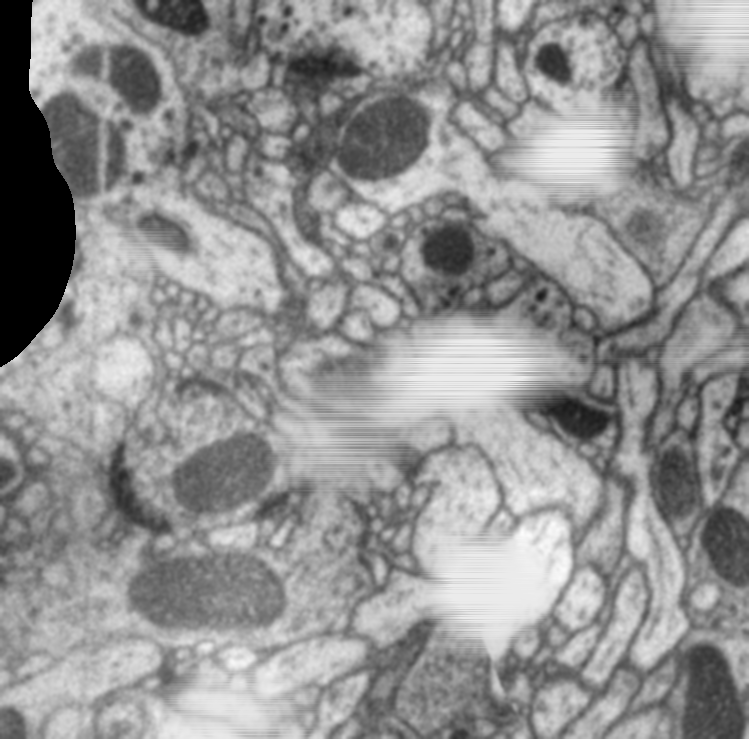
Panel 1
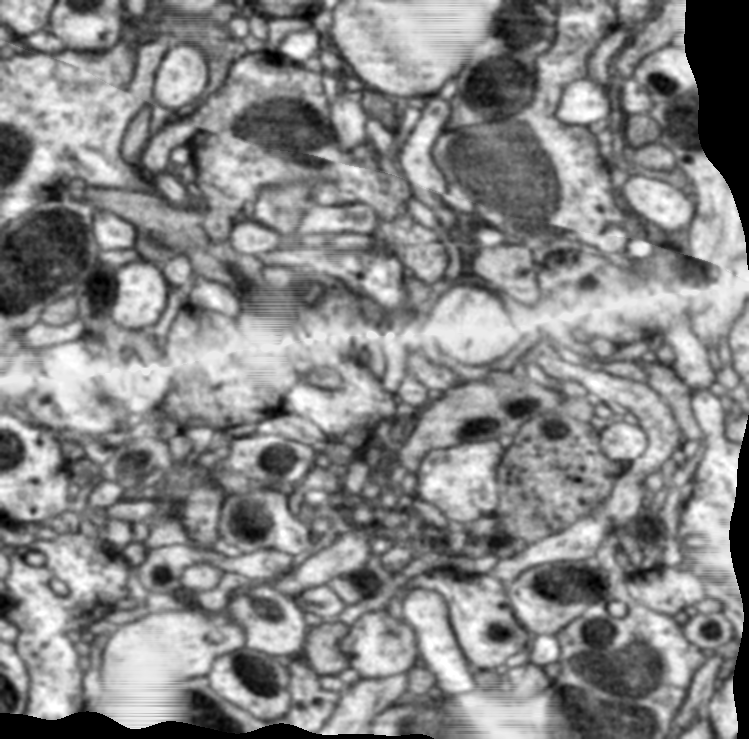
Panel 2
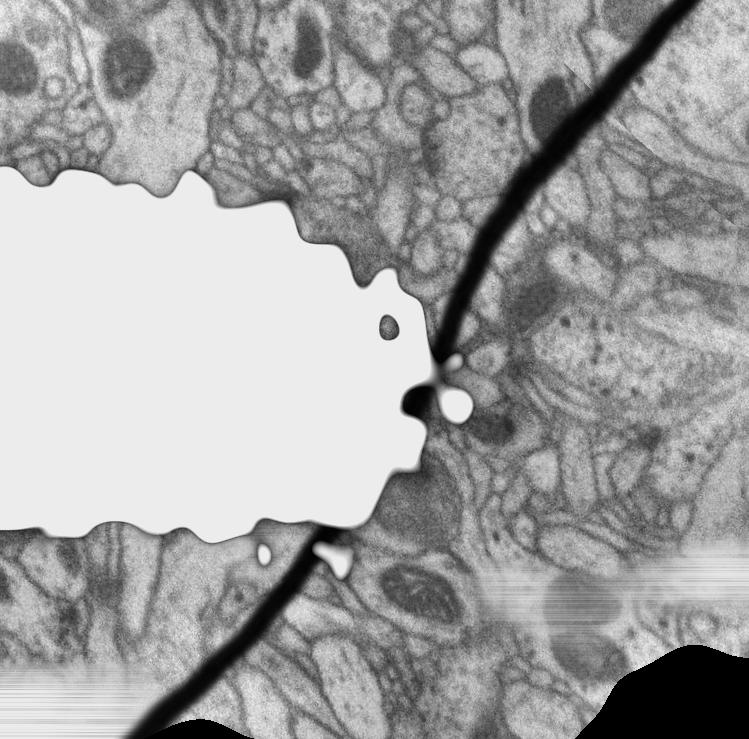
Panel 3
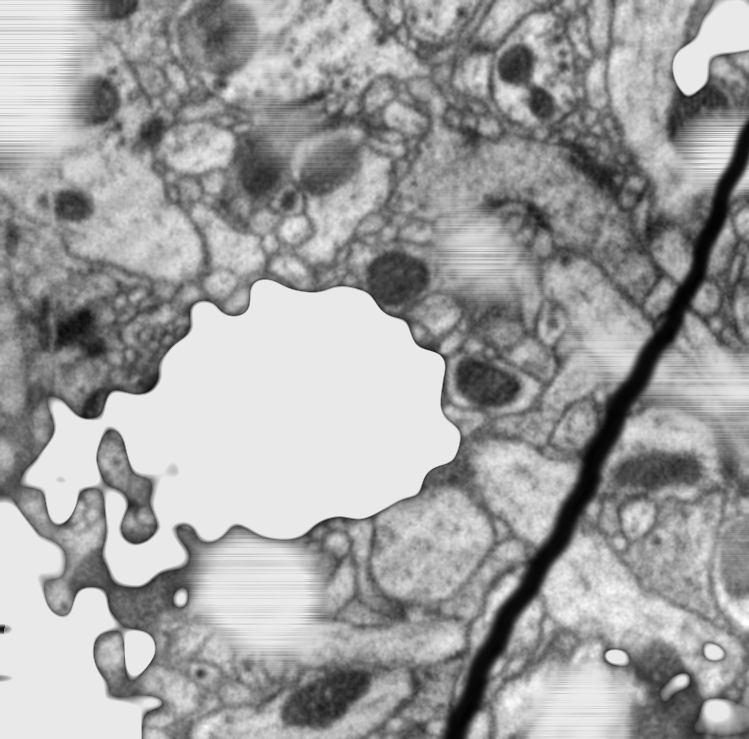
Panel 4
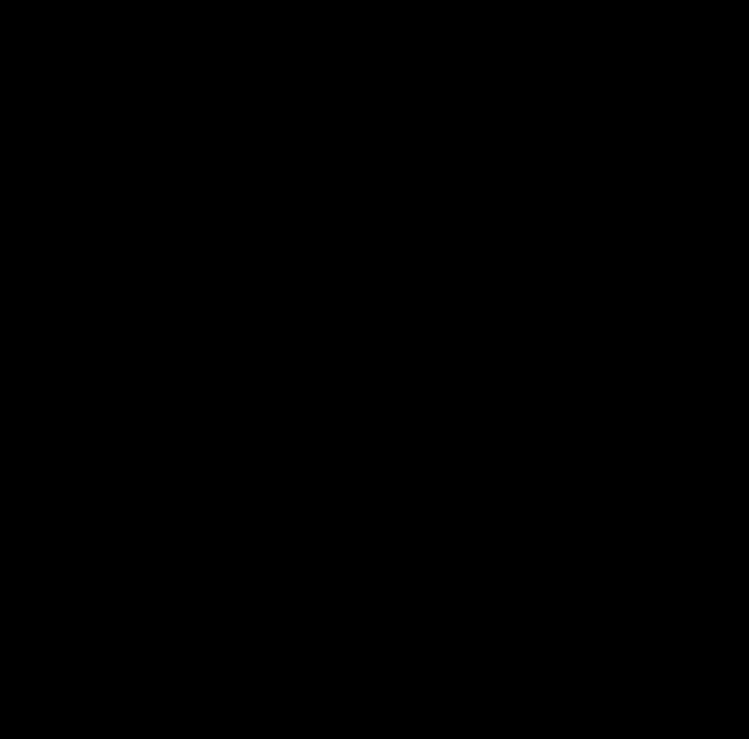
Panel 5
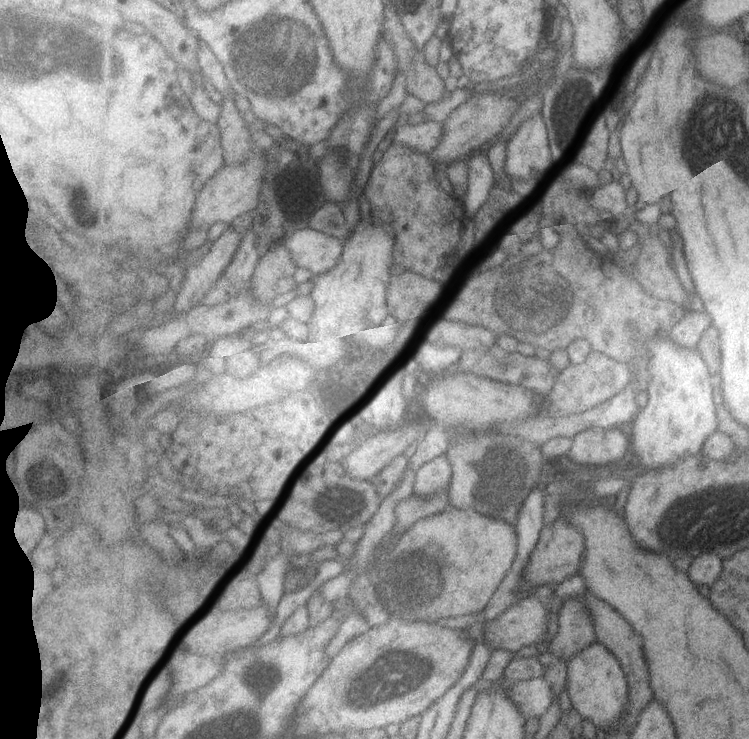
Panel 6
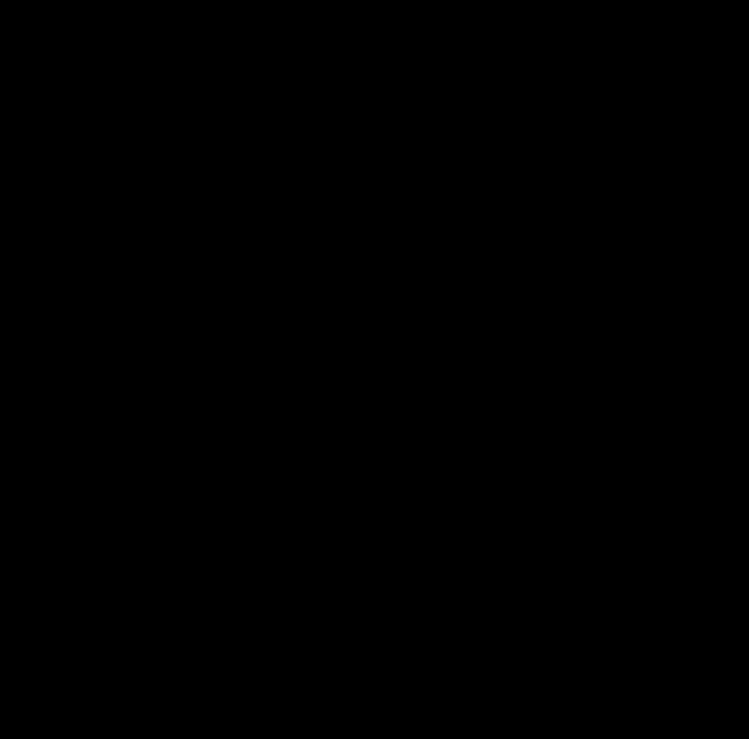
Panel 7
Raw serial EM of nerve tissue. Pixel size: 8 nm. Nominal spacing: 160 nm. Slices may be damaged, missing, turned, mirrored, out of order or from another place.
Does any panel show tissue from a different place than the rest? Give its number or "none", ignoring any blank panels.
2

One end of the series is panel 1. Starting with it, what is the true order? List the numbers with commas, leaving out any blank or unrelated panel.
1, 4, 6, 3

